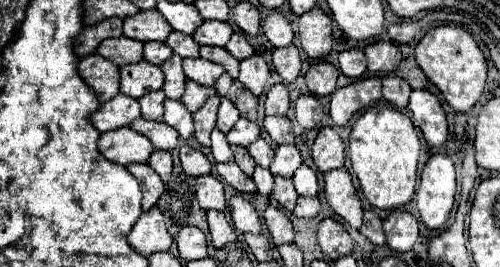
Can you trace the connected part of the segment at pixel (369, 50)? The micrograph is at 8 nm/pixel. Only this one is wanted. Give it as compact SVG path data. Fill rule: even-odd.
M387 40L369 44L365 48L365 56L367 56L371 74L391 74L399 68L399 62L401 62L401 52L393 42L387 42Z

